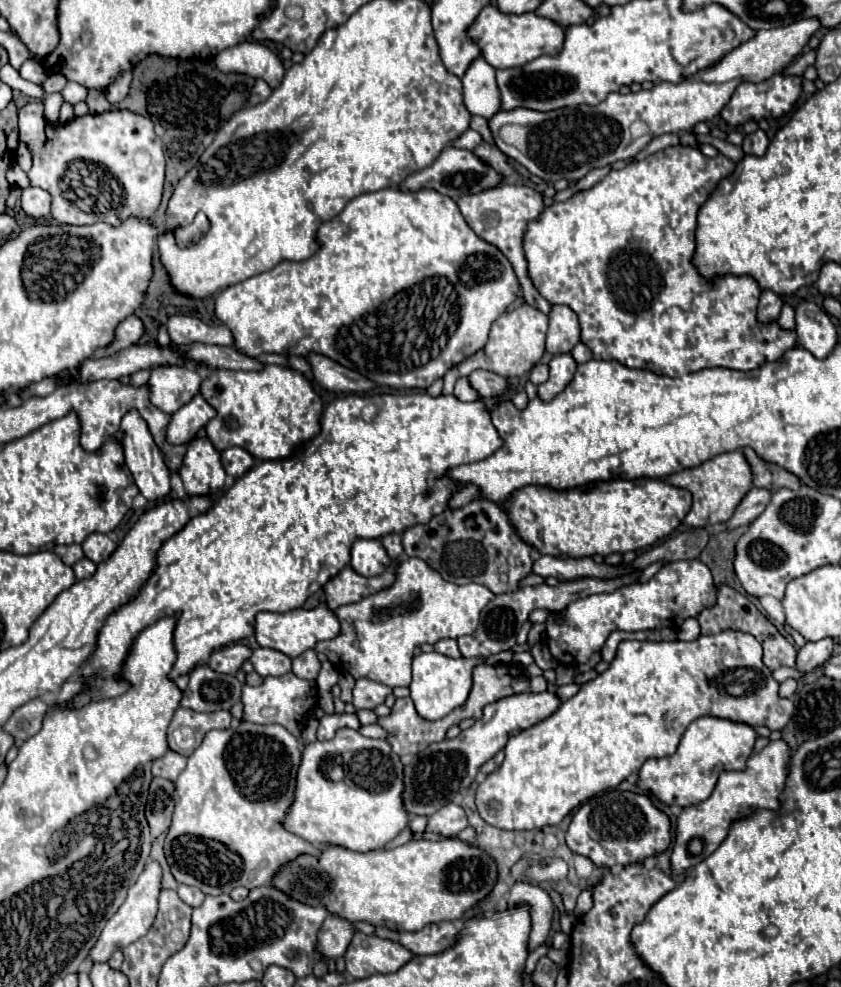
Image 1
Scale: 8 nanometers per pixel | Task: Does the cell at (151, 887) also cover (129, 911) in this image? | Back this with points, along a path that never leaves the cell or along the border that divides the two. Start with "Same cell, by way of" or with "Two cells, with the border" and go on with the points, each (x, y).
Same cell, by way of (142, 901)

